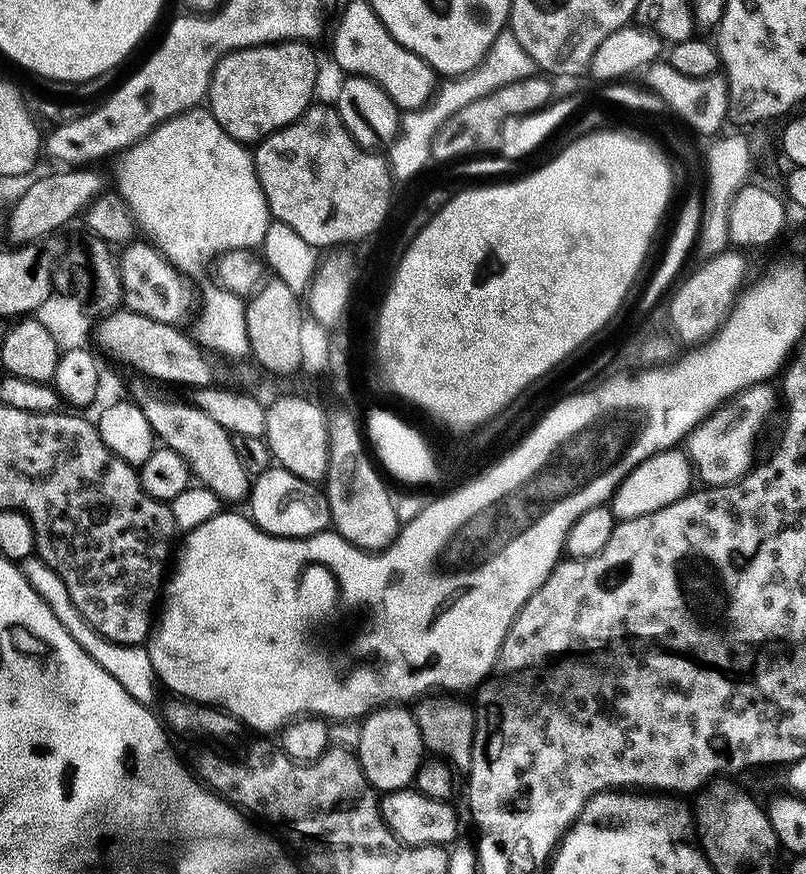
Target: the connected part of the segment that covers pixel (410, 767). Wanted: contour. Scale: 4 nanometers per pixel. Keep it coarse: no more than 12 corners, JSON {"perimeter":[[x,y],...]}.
{"perimeter":[[369,715],[356,753],[382,794],[409,789],[426,748],[415,715]]}

